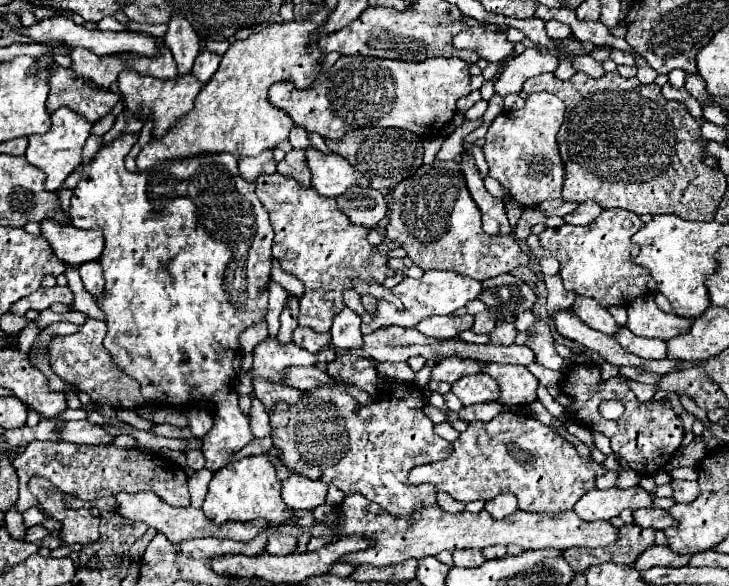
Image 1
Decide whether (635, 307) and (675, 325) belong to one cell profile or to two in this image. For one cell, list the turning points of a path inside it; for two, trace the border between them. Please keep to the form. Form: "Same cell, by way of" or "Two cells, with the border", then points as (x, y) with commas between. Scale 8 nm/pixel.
Same cell, by way of (654, 316)

